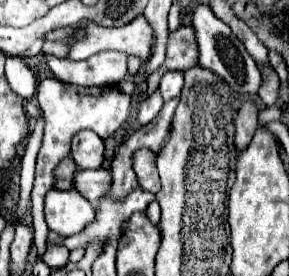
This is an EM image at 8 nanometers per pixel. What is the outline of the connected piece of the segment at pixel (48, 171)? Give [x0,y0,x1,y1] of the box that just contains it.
[32,79,132,257]

